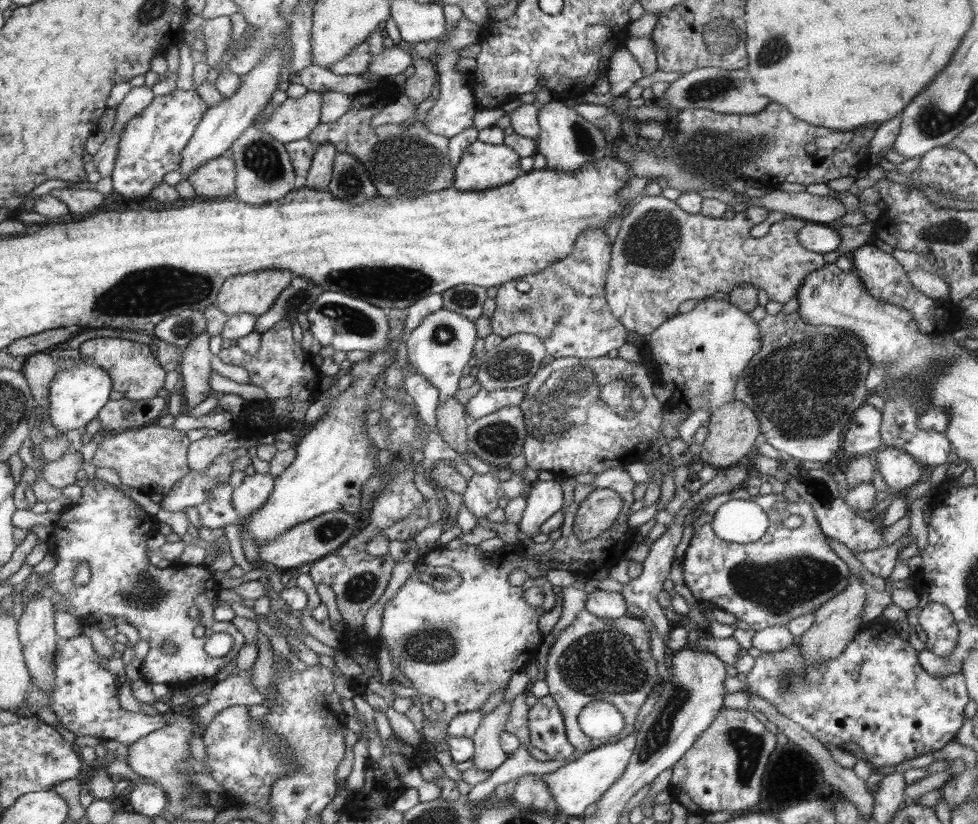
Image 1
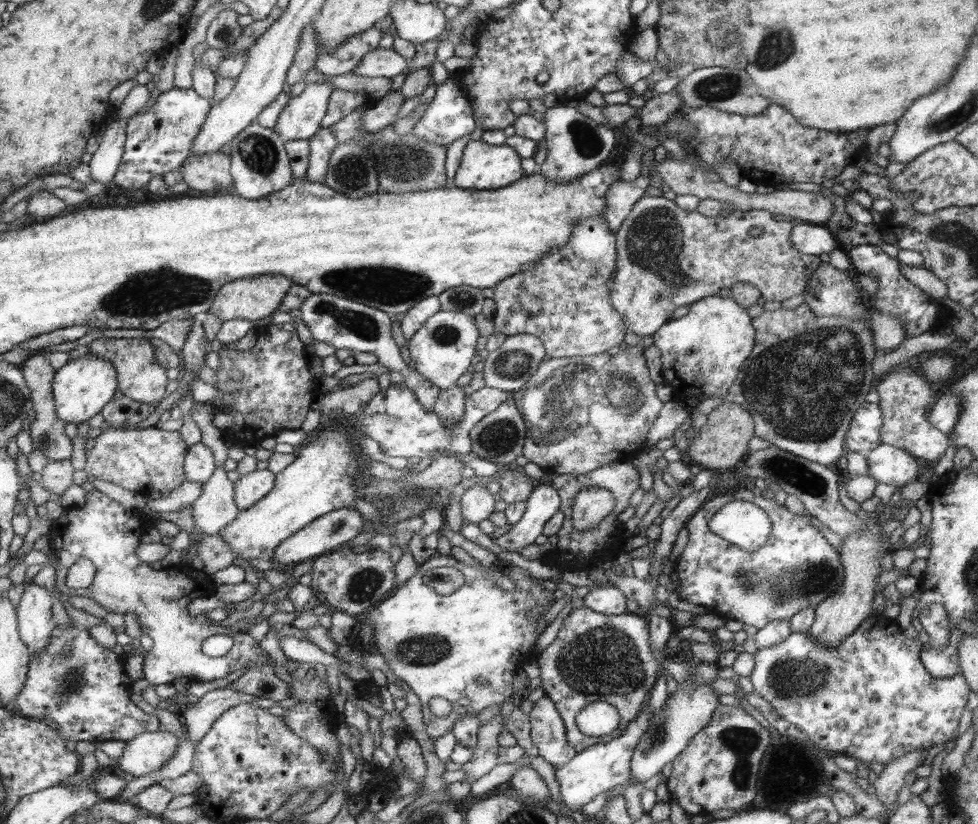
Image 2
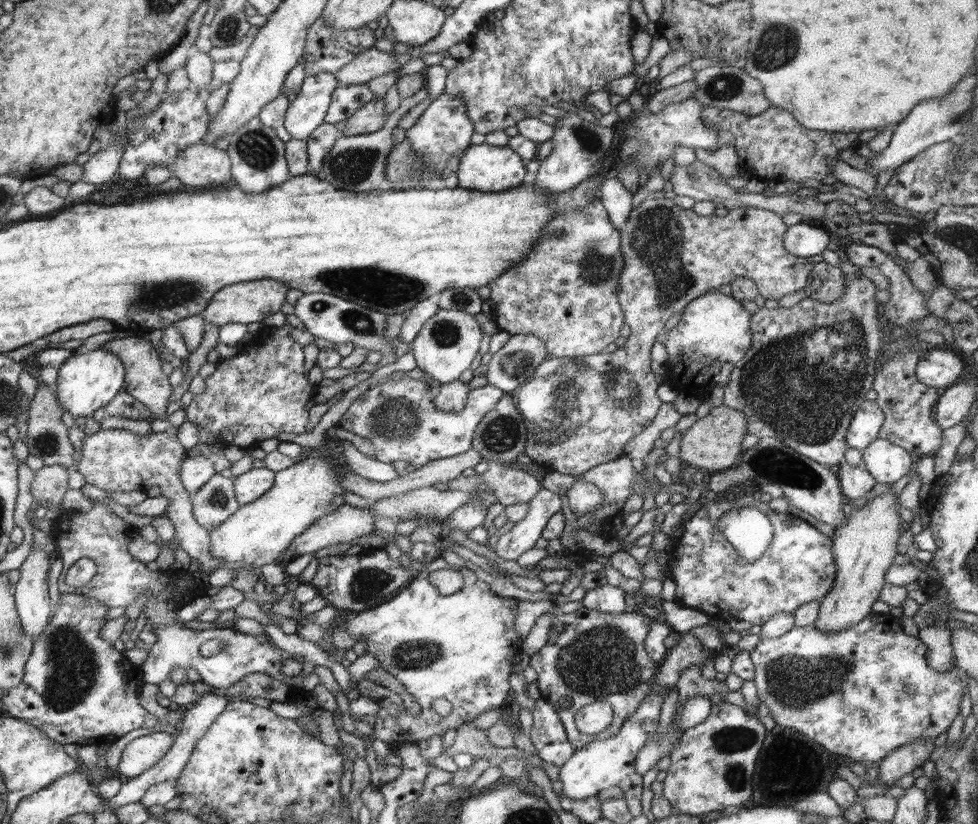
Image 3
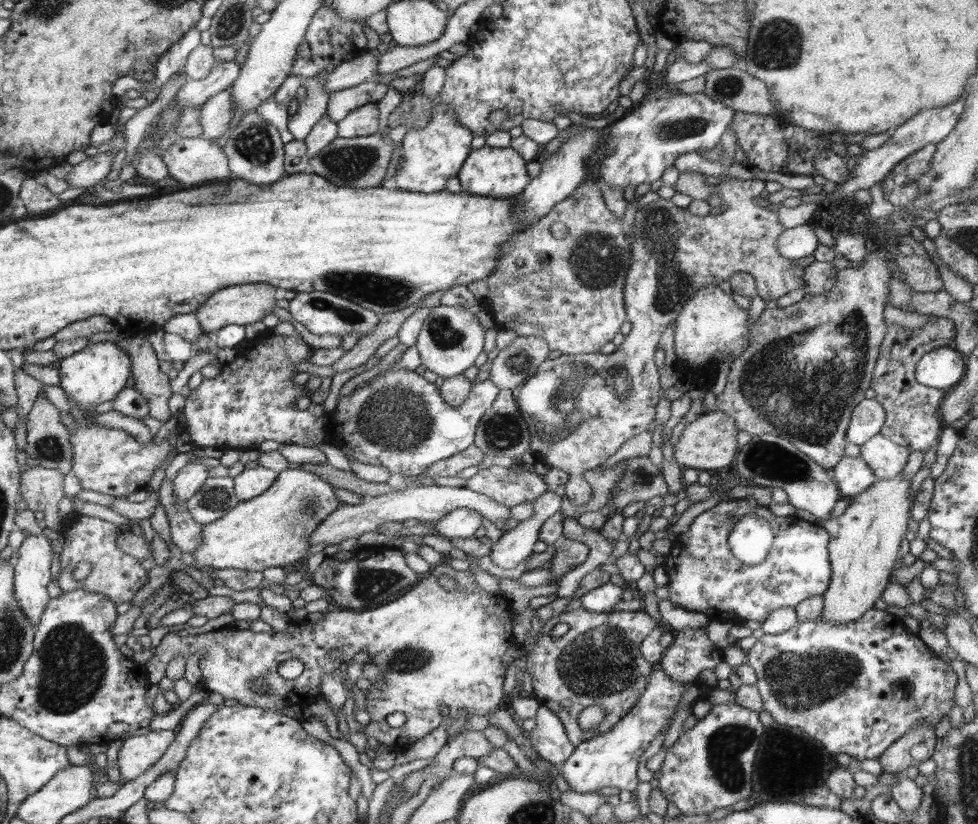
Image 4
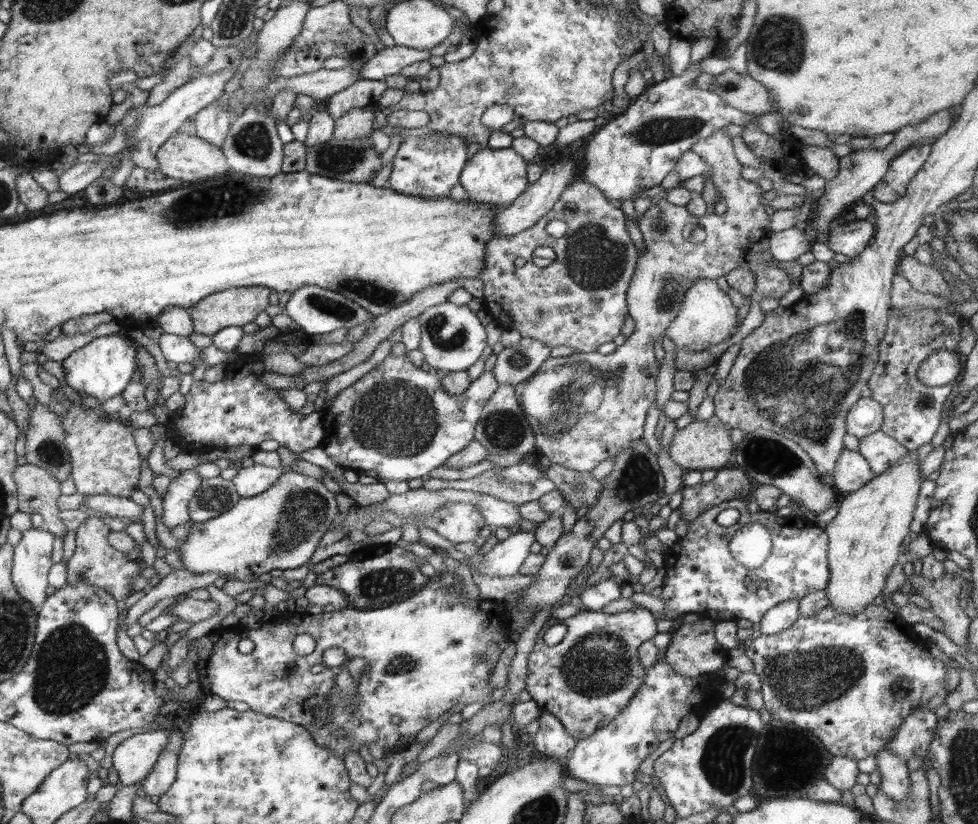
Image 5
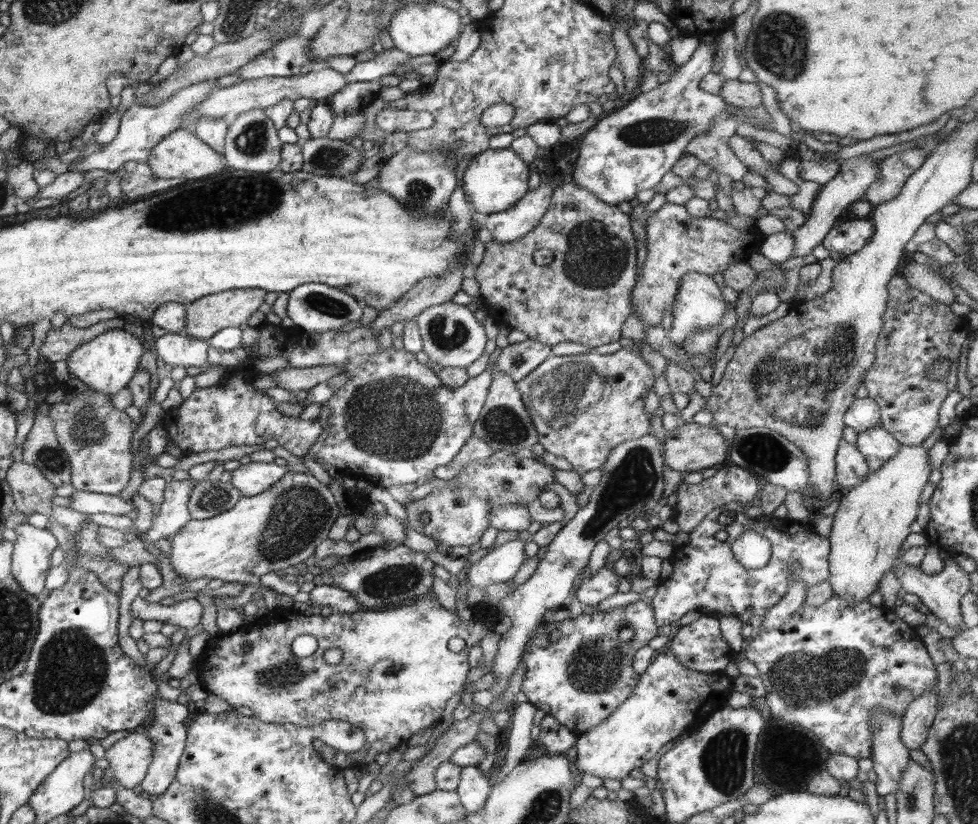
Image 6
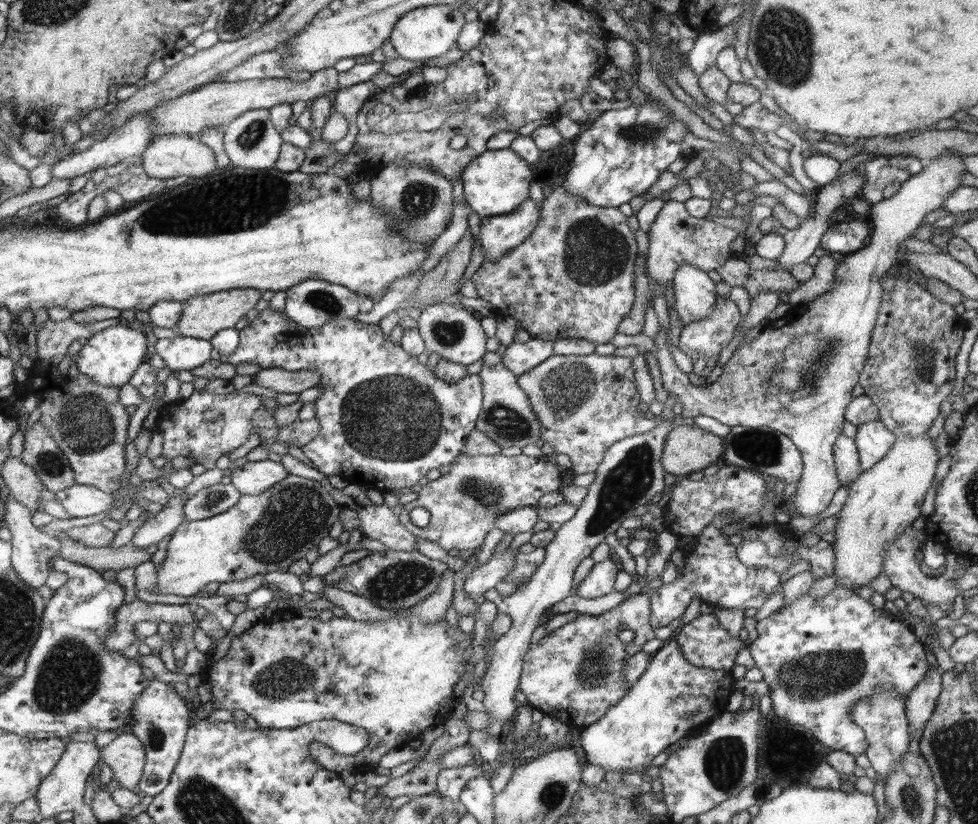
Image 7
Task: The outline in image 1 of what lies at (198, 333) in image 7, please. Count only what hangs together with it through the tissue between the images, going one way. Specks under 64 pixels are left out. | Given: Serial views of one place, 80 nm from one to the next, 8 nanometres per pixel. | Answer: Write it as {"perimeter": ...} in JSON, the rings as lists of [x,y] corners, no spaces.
{"perimeter":[[[266,269],[230,277],[221,288],[216,306],[228,316],[266,314],[293,281],[290,269]]]}

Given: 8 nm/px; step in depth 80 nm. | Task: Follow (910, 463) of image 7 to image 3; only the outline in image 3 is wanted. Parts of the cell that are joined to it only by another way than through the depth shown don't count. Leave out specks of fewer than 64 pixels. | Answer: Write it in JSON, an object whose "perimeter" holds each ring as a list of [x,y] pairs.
{"perimeter":[[[892,486],[887,494],[873,498],[862,508],[856,508],[851,514],[846,516],[846,521],[842,527],[836,527],[832,537],[832,554],[834,554],[834,566],[836,566],[836,578],[831,591],[824,596],[819,604],[819,618],[813,625],[822,633],[834,633],[854,627],[862,622],[872,613],[872,605],[879,600],[882,587],[887,583],[884,580],[886,570],[894,565],[894,560],[898,554],[898,539],[904,522],[900,519],[900,505],[898,497],[892,492]]]}

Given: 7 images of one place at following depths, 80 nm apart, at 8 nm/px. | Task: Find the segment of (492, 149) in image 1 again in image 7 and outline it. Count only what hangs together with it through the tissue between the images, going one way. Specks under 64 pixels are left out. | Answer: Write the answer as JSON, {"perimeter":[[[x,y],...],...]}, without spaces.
{"perimeter":[[[508,148],[486,150],[463,169],[461,178],[464,200],[480,217],[500,216],[512,212],[522,204],[523,200],[529,198],[529,184],[534,180],[532,169],[520,156]]]}

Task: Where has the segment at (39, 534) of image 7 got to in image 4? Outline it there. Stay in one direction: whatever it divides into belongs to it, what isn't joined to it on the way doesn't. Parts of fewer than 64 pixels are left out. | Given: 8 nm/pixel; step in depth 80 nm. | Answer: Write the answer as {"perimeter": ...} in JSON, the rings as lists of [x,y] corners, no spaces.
{"perimeter":[[[44,535],[28,536],[24,538],[24,543],[20,549],[16,550],[18,561],[13,568],[14,575],[13,588],[20,607],[24,609],[26,617],[30,618],[34,626],[41,623],[42,616],[45,615],[46,607],[50,602],[50,594],[48,594],[48,584],[50,584],[50,562],[52,562],[52,546],[50,542],[44,538]]]}

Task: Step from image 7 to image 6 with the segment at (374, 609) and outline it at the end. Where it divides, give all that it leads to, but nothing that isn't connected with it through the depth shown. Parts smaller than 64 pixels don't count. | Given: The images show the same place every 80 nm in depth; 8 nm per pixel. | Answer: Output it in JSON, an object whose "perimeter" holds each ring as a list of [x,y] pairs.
{"perimeter":[[[328,585],[315,586],[309,594],[310,599],[308,602],[310,604],[313,602],[314,605],[319,605],[320,607],[330,606],[330,608],[333,608],[334,613],[357,613],[358,611],[368,611],[363,610],[360,606],[359,600],[356,600],[356,598],[354,598],[349,592],[346,592],[346,590],[342,590],[338,587]]]}

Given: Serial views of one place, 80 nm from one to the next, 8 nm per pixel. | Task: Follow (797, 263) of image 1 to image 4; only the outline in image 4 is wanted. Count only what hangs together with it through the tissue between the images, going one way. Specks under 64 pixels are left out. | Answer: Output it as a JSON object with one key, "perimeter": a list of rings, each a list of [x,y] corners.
{"perimeter":[[[726,171],[720,175],[727,177],[718,184],[724,204],[720,215],[696,216],[661,196],[636,211],[633,223],[635,237],[628,237],[632,262],[626,272],[623,292],[625,311],[632,329],[624,342],[611,354],[560,355],[556,359],[545,360],[534,376],[514,388],[514,400],[529,426],[530,451],[538,454],[541,462],[550,468],[558,468],[569,475],[582,475],[604,464],[626,440],[647,430],[655,418],[662,387],[654,353],[660,351],[661,334],[698,289],[728,281],[735,272],[754,276],[757,294],[764,301],[776,300],[793,290],[802,289],[805,266],[794,264],[792,259],[782,256],[776,246],[776,239],[785,229],[777,212],[754,202],[754,197],[765,194],[765,182],[736,179],[726,175]]]}

